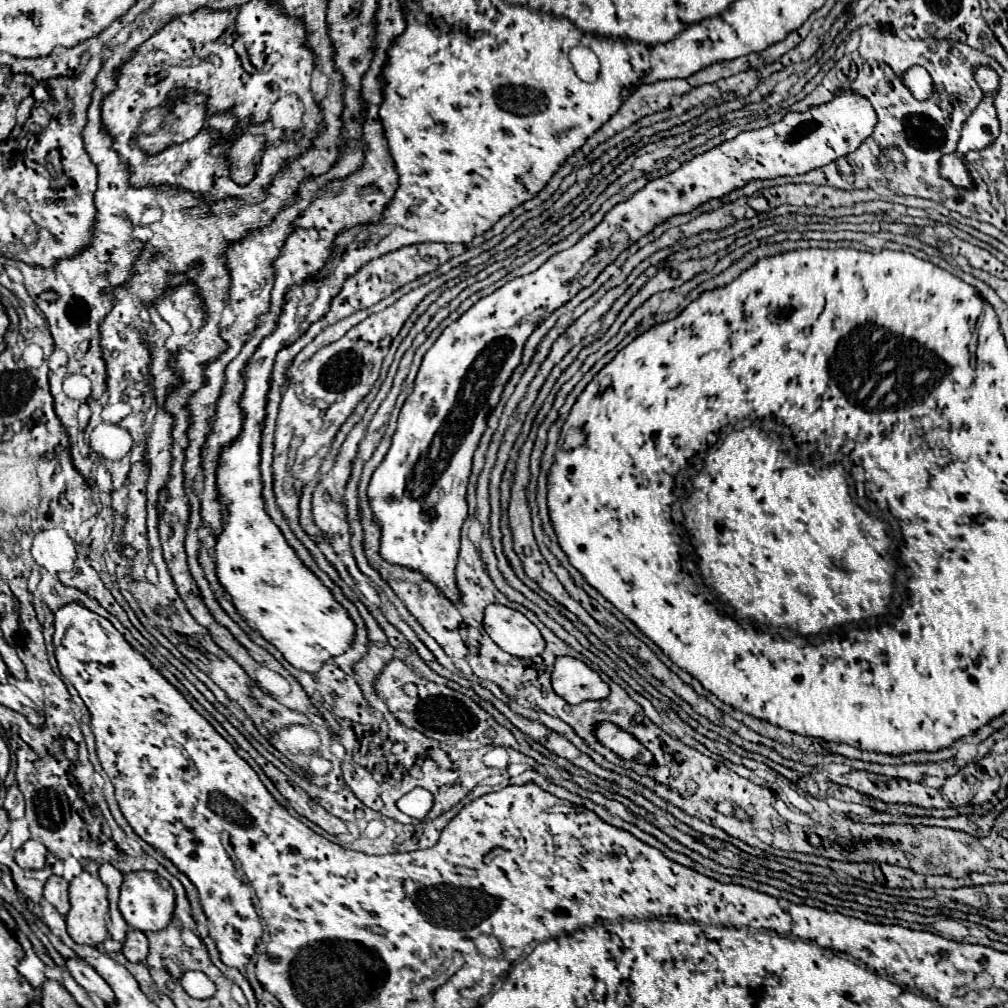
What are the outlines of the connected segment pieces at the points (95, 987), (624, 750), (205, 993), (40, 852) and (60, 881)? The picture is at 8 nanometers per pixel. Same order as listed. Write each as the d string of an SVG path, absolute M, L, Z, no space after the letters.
M72 958L66 962L72 978L90 994L90 996L98 996L106 1006L114 1006L116 998L112 994L112 988L104 982L104 978L100 978L96 974L96 970L92 970L92 966L88 966L84 960L80 958Z
M610 722L600 724L600 730L596 734L598 734L598 740L604 746L608 746L610 750L614 750L620 758L638 760L638 762L646 762L646 764L652 762L652 754L636 738L622 732L614 724L610 724Z
M194 970L186 972L186 974L180 978L180 984L182 984L182 988L184 988L192 998L200 998L200 1000L212 998L212 994L216 992L216 986L212 984L212 980L210 980L206 974L194 972Z
M28 840L16 850L16 864L24 870L40 870L46 866L46 846L38 840Z
M50 876L44 886L44 898L62 914L66 916L70 910L68 902L68 882L60 876Z

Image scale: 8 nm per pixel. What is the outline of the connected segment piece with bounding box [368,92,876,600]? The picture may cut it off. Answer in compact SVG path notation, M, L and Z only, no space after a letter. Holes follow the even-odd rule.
M840 92L828 104L814 106L802 114L790 112L778 124L758 128L752 132L742 132L734 140L722 142L720 146L708 150L706 154L700 154L700 156L692 158L690 162L684 162L676 172L666 174L656 180L650 180L630 200L616 204L604 216L604 220L592 232L582 236L572 248L554 254L536 272L506 282L494 294L478 300L464 316L460 316L456 322L452 322L440 334L440 338L434 342L434 346L426 352L422 366L418 370L416 382L414 382L414 392L408 396L408 400L400 412L398 430L392 438L392 446L390 446L384 462L376 468L376 472L370 480L370 486L368 486L370 508L382 530L382 538L380 538L382 558L386 562L400 564L400 566L406 566L406 568L426 574L426 578L432 580L444 596L448 596L452 600L458 598L454 566L456 566L458 548L460 548L460 528L462 528L464 520L468 518L468 502L466 502L468 476L472 472L472 456L486 430L488 414L500 402L506 382L510 380L512 372L520 364L522 348L524 348L528 336L540 326L540 322L544 322L550 316L550 312L558 310L562 304L566 304L570 298L574 298L584 288L582 278L590 272L592 266L602 270L604 266L614 262L618 254L622 254L626 248L630 248L642 236L650 234L658 224L666 222L668 218L672 218L676 214L688 214L688 212L692 212L692 208L698 208L708 200L722 198L724 194L746 186L752 178L772 180L772 178L780 178L780 176L798 176L798 174L806 174L814 168L826 166L826 164L854 152L872 134L874 126L876 126L876 112L872 110L870 102L866 98L854 96L852 92ZM596 252L604 252L608 258L592 260L592 256Z

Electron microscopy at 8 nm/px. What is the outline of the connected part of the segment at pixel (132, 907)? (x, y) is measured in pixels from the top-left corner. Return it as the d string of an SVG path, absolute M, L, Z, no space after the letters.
M138 870L138 872L128 872L124 876L118 908L124 916L124 920L128 922L128 926L134 926L142 932L160 932L172 922L174 898L176 898L176 894L174 894L174 888L170 886L168 880L160 878L156 872Z

